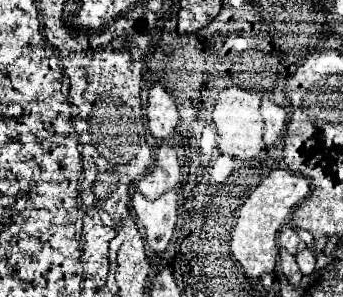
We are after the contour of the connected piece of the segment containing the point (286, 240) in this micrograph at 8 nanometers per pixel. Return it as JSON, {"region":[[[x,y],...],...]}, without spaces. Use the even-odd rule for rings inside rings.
{"region":[[[289,224],[281,228],[281,234],[279,234],[279,244],[281,244],[285,250],[289,250],[291,254],[297,254],[299,250],[303,250],[303,248],[305,248],[305,242],[297,236],[295,228],[291,228]]]}

